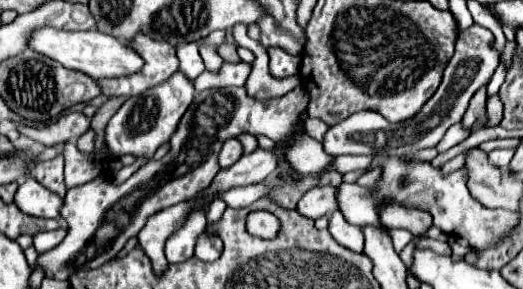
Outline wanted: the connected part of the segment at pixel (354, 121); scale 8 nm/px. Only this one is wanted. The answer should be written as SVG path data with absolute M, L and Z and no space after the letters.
M471 25L471 29L467 29L467 33L463 33L463 37L457 39L455 53L445 67L445 75L439 89L415 117L401 123L389 123L375 111L353 113L351 117L333 125L327 131L323 139L323 145L327 141L325 151L329 155L349 153L349 155L387 157L387 155L407 155L425 147L435 147L443 139L445 131L463 119L469 107L469 99L475 95L479 87L489 83L495 69L497 69L497 55L493 49L493 33L481 25Z

